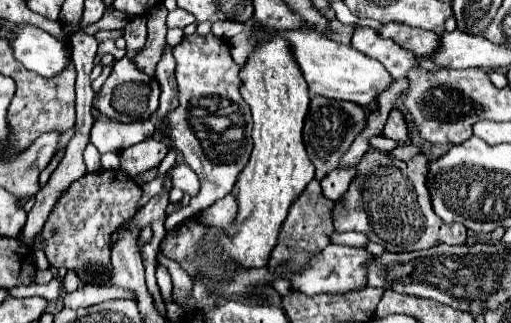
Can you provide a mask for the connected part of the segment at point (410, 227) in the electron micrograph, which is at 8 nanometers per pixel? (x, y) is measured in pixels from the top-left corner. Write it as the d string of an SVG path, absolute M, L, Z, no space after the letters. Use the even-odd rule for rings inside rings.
M366 151L358 163L356 175L348 191L334 203L332 223L338 233L358 231L372 243L384 245L386 251L402 253L416 249L430 249L434 245L464 245L466 227L462 223L444 225L430 205L430 193L426 187L428 157L414 155L410 161L400 161L382 151ZM394 167L400 175L382 175L378 169Z

